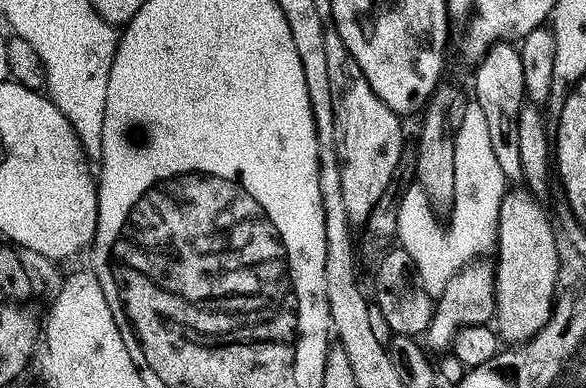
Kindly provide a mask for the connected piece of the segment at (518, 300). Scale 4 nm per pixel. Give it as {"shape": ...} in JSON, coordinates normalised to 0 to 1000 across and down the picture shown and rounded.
{"shape":[[[896,487],[865,492],[852,526],[852,567],[846,575],[845,644],[850,670],[845,688],[845,817],[843,840],[852,874],[863,887],[894,884],[940,822],[942,786],[952,753],[949,727],[956,696],[952,634],[937,567],[932,562],[923,526]]]}

